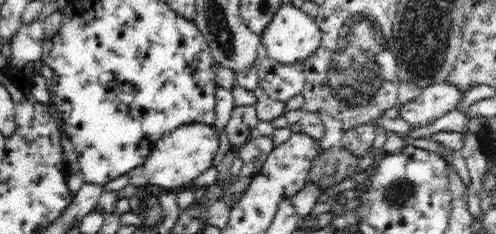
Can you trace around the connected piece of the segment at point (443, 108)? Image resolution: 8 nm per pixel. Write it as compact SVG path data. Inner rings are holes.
M446 82L433 84L421 89L416 98L400 101L396 106L397 118L404 120L410 129L432 124L434 120L454 110L463 94Z

